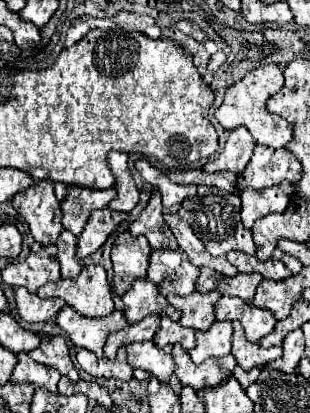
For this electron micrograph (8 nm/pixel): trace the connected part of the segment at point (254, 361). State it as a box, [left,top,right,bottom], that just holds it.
[231,321,282,369]

